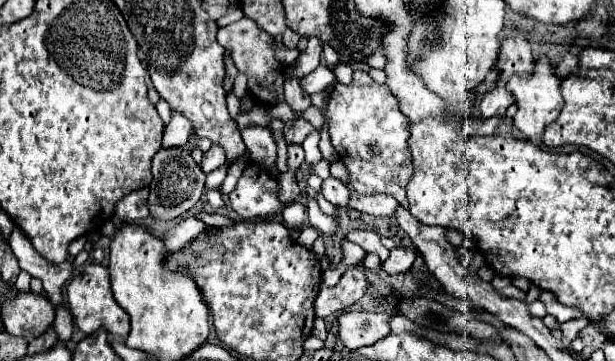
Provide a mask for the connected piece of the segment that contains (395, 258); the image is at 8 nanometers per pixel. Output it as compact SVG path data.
M397 248L397 250L391 250L389 258L381 264L381 270L387 274L401 274L401 272L407 272L411 268L413 260L415 260L413 250Z

